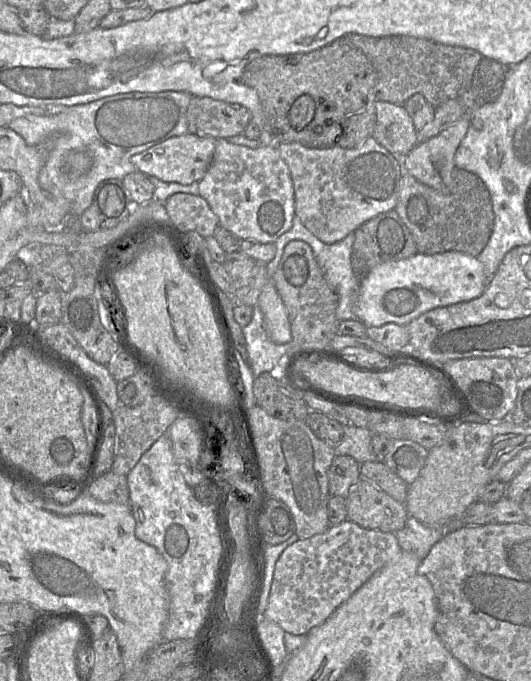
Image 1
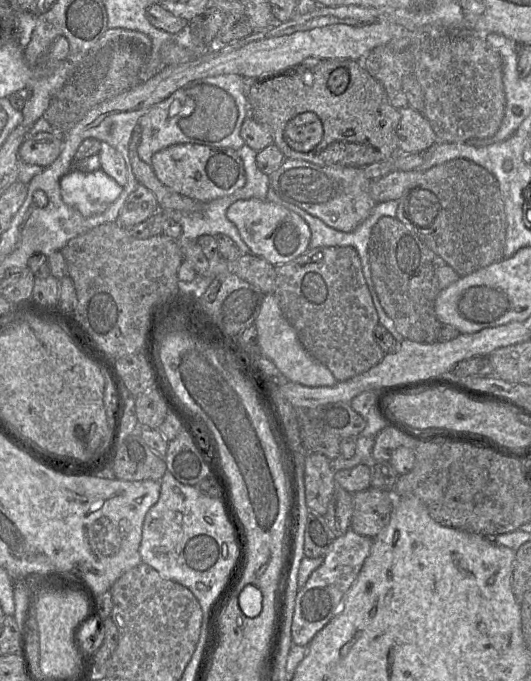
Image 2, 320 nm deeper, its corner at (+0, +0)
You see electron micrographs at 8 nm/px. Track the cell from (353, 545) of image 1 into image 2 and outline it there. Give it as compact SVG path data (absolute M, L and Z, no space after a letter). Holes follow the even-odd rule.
M352 529L333 541L323 563L296 594L291 625L293 644L308 646L315 634L338 613L344 595L357 578L371 546L372 538L359 535Z

